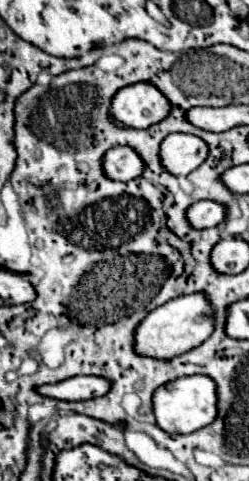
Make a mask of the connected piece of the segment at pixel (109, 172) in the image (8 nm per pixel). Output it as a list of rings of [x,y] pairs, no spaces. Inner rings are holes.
[[[125,146],[111,148],[103,156],[103,174],[109,180],[119,180],[119,182],[133,180],[141,174],[141,168],[143,168],[141,158],[137,158],[137,154]]]

